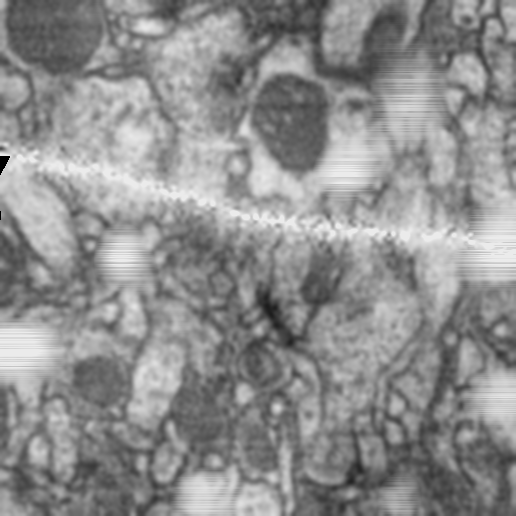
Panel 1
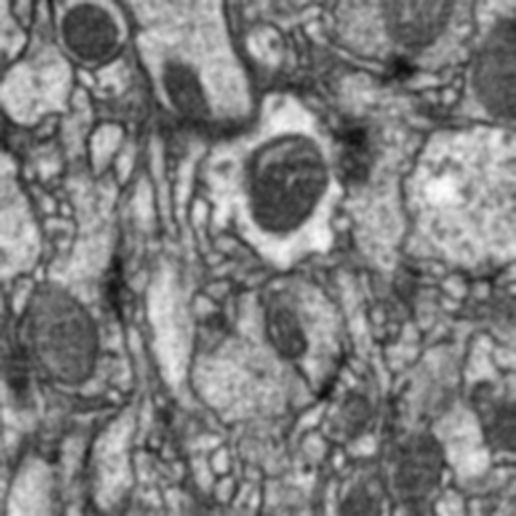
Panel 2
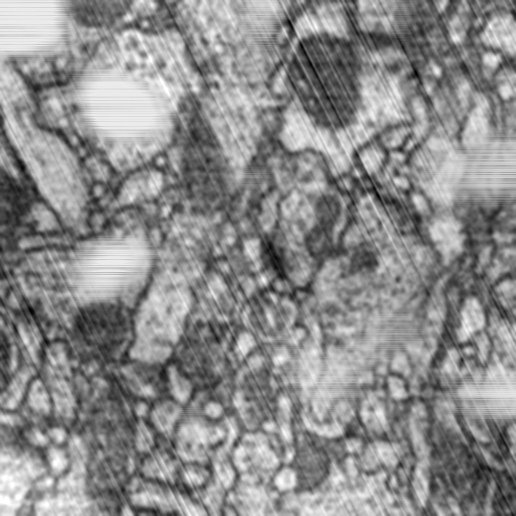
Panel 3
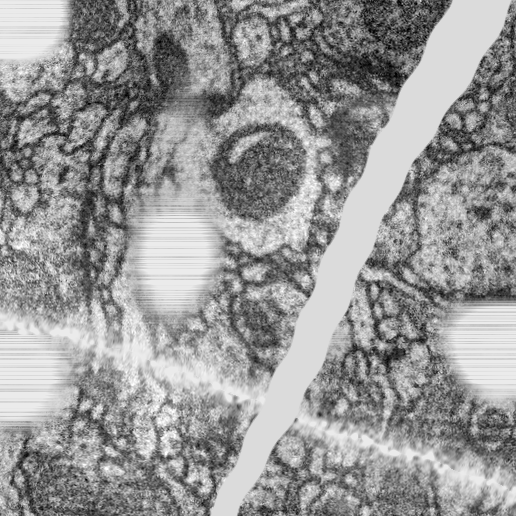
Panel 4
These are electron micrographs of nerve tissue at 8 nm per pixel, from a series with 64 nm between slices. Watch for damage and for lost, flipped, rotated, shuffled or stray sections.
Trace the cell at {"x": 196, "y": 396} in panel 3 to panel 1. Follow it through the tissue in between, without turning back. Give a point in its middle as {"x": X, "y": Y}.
{"x": 193, "y": 462}

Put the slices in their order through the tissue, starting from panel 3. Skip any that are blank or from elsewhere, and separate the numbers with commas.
3, 1, 2, 4

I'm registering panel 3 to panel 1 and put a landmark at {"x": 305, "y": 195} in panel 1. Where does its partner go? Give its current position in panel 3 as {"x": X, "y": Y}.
{"x": 337, "y": 151}

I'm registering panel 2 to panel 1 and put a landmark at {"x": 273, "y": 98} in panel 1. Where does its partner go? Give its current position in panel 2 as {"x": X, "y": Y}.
{"x": 304, "y": 158}

